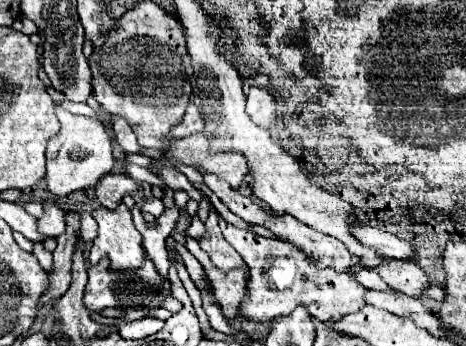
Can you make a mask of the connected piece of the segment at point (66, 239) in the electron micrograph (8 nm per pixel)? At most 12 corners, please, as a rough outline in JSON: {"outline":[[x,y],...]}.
{"outline":[[66,212],[66,230],[56,238],[54,270],[46,304],[62,296],[72,280],[72,254],[80,214]]}

